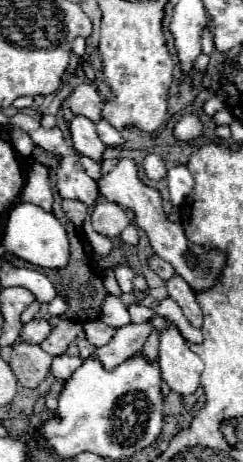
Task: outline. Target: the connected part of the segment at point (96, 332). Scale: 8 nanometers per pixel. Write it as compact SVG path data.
M102 319L86 321L86 323L84 323L84 331L86 331L86 339L88 339L94 347L106 345L106 343L112 339L112 335L114 335L114 329L108 327Z

